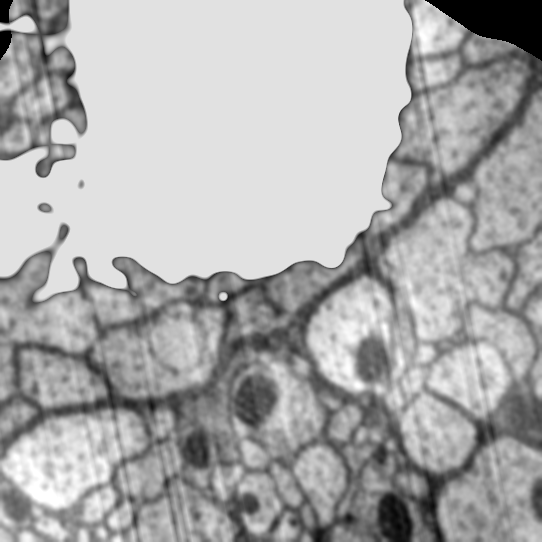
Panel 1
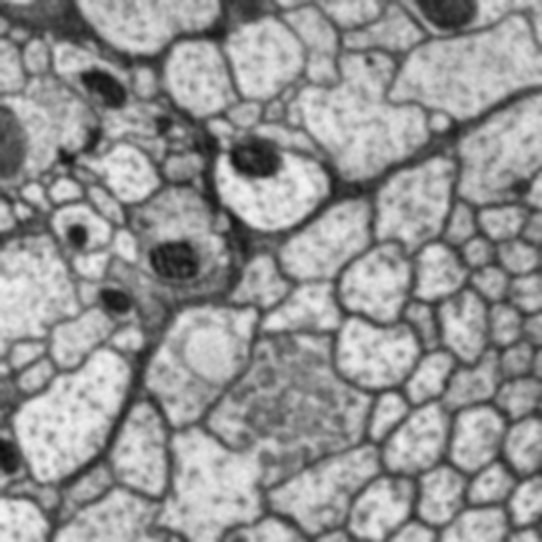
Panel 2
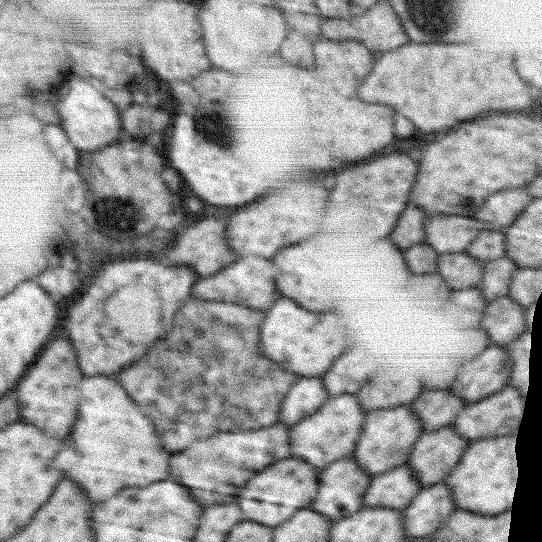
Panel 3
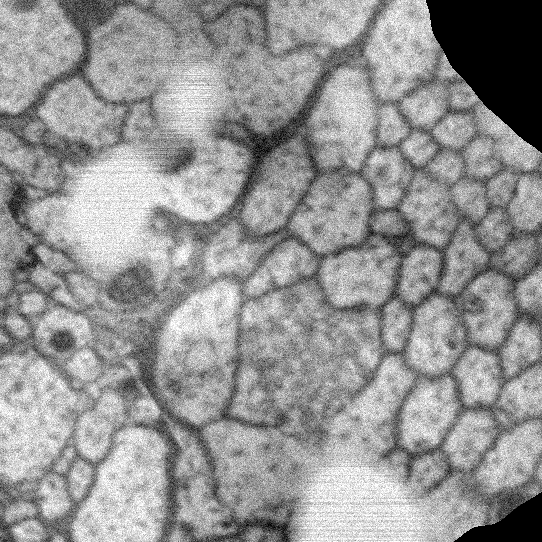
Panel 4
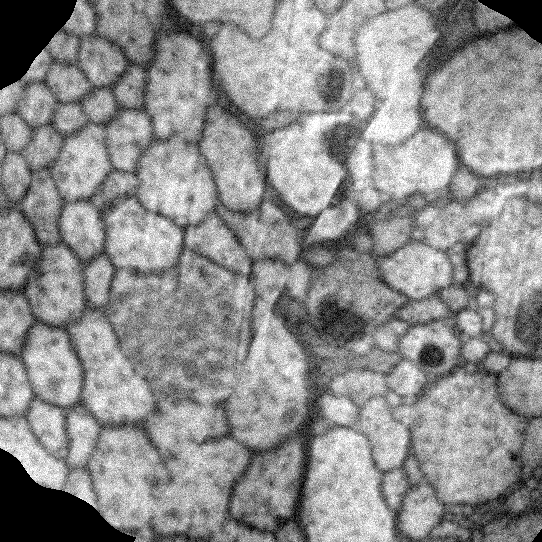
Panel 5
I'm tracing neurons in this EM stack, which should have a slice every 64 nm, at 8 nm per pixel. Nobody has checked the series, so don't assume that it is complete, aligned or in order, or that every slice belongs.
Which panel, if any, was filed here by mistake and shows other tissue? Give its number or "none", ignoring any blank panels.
none

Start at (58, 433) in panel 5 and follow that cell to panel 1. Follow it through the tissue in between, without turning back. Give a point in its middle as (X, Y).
(18, 137)

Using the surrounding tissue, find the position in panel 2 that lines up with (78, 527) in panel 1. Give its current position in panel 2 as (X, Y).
(2, 390)

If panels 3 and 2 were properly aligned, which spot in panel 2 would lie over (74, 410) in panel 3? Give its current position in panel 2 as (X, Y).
(172, 461)

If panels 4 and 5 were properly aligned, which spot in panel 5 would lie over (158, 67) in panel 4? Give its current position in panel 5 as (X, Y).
(372, 69)

